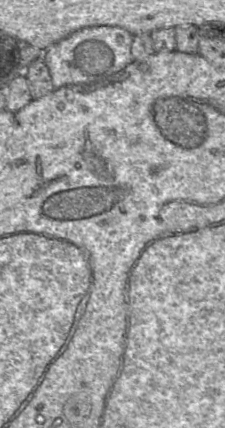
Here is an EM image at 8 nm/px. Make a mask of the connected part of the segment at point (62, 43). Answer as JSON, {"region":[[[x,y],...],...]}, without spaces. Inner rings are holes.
{"region":[[[93,26],[75,31],[43,50],[55,89],[72,84],[90,83],[113,75],[133,62],[131,47],[134,36],[118,26]]]}

